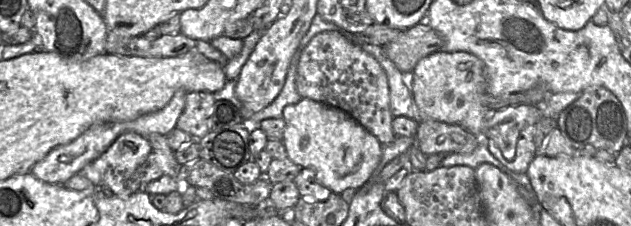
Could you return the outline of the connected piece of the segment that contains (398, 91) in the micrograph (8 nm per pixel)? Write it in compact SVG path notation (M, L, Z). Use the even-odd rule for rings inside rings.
M360 43L360 48L370 52L386 74L390 93L390 108L393 117L406 117L420 121L419 111L413 101L409 82L410 75L401 73L386 56L383 47Z

